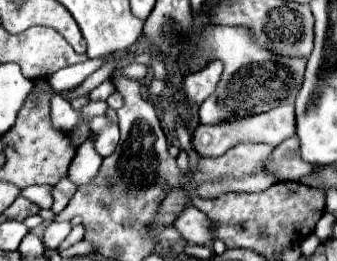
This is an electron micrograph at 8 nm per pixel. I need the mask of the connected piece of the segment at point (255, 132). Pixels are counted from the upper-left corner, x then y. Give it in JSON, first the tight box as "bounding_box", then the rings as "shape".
{"bounding_box":[192,106,296,158],"shape":[[[276,106],[276,110],[254,114],[252,118],[240,118],[240,122],[228,122],[228,126],[198,126],[192,136],[192,146],[200,158],[218,158],[228,152],[232,146],[240,142],[262,142],[270,146],[278,146],[288,136],[296,134],[296,120],[294,120],[294,106]]]}

